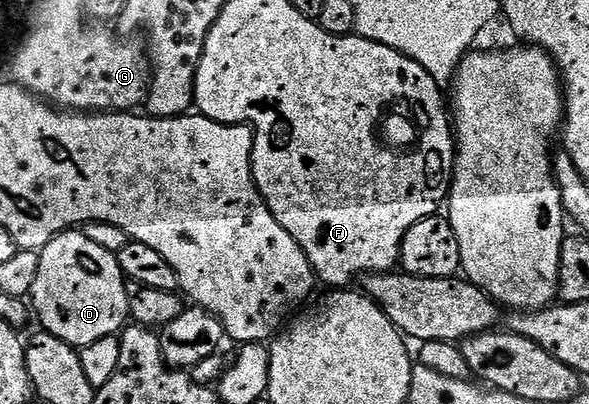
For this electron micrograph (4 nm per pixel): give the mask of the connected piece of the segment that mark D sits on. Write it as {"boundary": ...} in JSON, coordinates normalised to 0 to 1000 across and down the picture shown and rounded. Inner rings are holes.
{"boundary":[[[143,569],[102,572],[66,626],[66,676],[59,676],[59,705],[53,723],[53,770],[85,829],[122,859],[139,861],[175,834],[199,829],[221,797],[216,693],[205,671],[199,636],[170,606],[161,606]]]}

